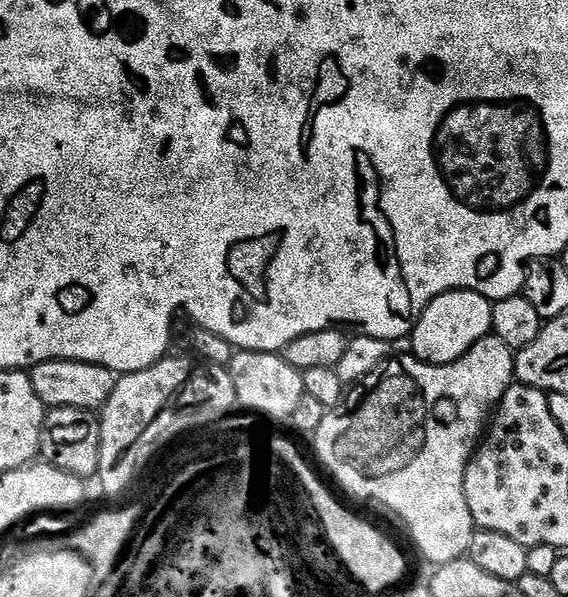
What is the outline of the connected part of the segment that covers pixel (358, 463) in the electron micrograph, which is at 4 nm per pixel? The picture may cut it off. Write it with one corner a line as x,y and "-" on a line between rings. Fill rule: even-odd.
492,335
479,339
472,347
459,359
455,359
449,365
428,365
426,361
420,361
418,357
412,355
390,356
375,371
371,371
365,380
360,382
361,394
357,397
354,405
342,404
336,411
326,412
325,418
319,423
319,427
312,434
311,445
317,448
317,457
329,468
329,473
350,493
353,497
358,497
361,501
377,500
385,509
390,509
403,524
409,528
409,533
413,536
413,541
417,544
417,549
436,567
450,565
452,561
460,561
468,554
471,547
471,539
475,532
475,526
471,519
471,511
467,507
467,499
463,491
463,479
469,466
469,458
473,456
473,450
477,448
490,420
491,411
497,408
497,404
503,399
503,395
515,383
517,362
514,350
503,343
503,339

